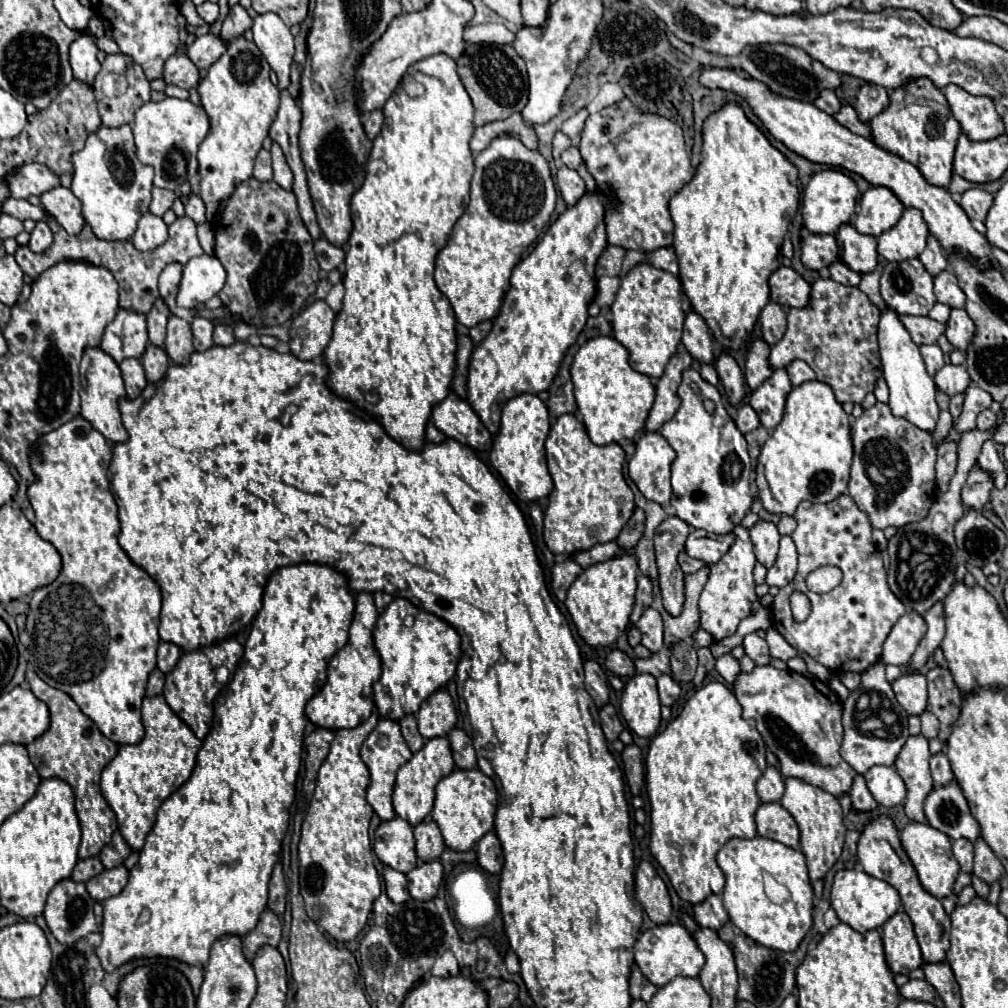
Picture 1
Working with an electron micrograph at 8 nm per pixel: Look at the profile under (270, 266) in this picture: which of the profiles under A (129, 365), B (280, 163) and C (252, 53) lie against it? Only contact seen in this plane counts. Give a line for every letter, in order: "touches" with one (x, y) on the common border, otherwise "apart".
A: apart
B: touches (281, 185)
C: touches (228, 198)

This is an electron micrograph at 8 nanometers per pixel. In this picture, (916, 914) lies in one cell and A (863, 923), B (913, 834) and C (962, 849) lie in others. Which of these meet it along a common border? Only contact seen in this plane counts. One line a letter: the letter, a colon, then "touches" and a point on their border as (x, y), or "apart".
A: touches (884, 881)
B: touches (915, 869)
C: apart

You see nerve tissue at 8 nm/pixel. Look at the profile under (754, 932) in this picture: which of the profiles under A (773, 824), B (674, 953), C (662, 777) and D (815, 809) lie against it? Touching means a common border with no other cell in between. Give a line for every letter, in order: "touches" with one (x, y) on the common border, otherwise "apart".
A: touches (778, 841)
B: apart
C: touches (718, 851)
D: touches (806, 865)

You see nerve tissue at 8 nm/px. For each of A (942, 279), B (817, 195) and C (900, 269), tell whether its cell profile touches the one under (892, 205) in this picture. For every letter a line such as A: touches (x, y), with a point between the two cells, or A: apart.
A: apart
B: touches (856, 208)
C: apart

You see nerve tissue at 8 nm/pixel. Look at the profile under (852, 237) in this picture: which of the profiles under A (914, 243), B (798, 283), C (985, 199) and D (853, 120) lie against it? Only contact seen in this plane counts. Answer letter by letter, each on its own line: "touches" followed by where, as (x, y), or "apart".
A: touches (876, 248)
B: apart
C: apart
D: apart

